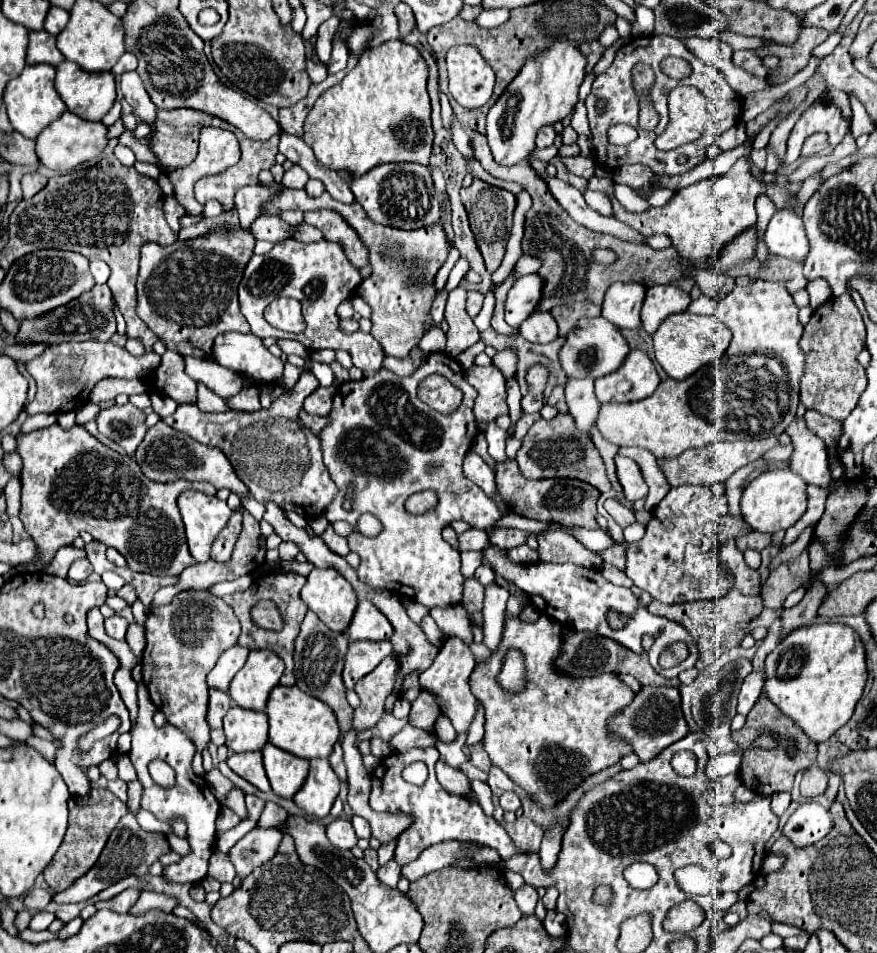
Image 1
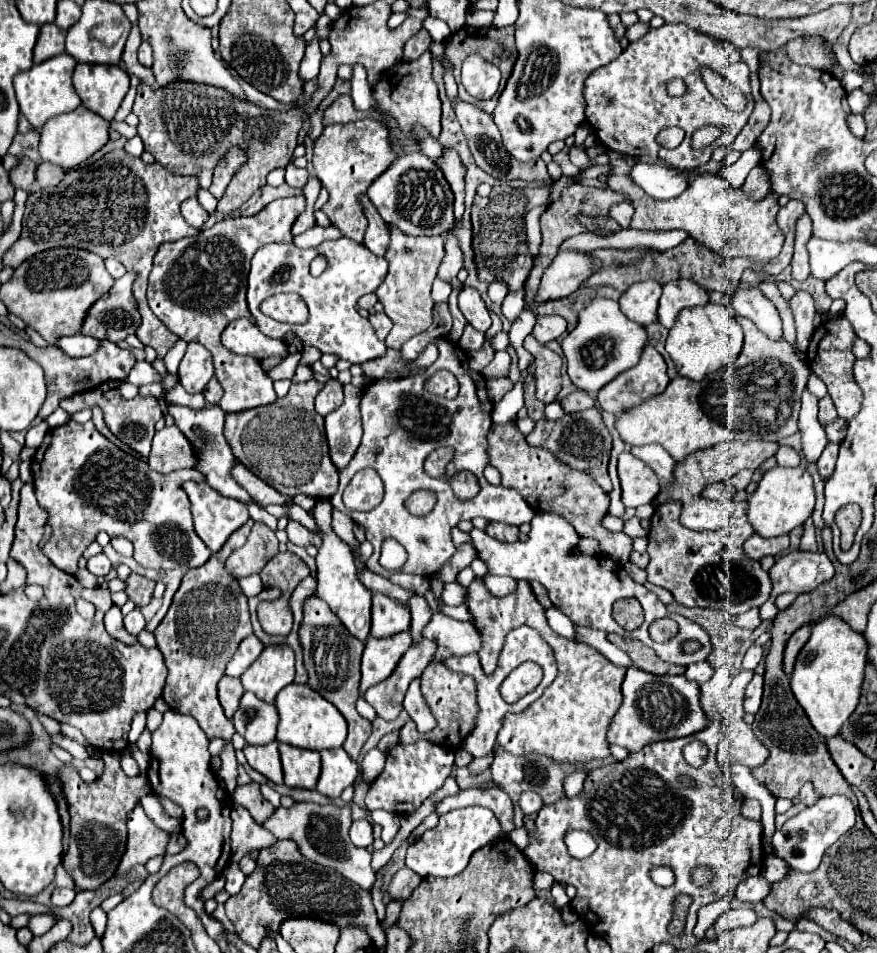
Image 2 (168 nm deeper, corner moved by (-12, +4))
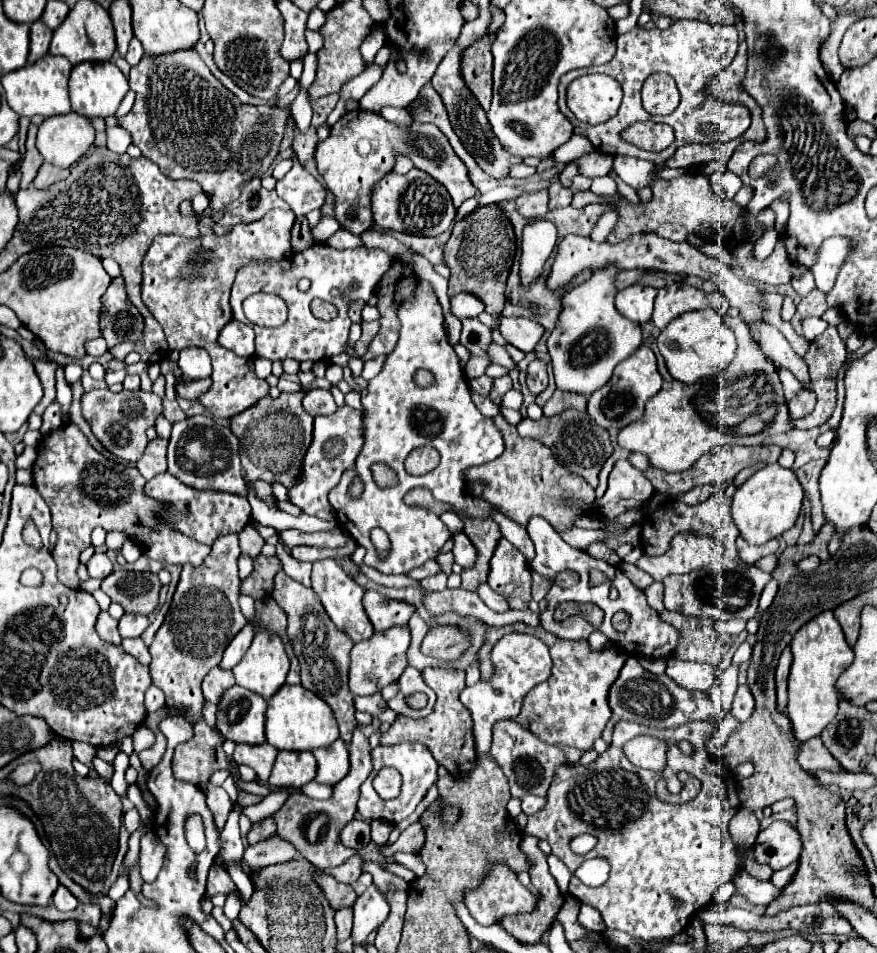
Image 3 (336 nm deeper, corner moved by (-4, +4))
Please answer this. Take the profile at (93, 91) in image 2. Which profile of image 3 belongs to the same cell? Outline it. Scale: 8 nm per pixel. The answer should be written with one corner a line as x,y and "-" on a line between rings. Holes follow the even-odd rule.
82,62
70,72
70,102
72,110
86,118
114,116
124,94
128,92
128,80
112,62

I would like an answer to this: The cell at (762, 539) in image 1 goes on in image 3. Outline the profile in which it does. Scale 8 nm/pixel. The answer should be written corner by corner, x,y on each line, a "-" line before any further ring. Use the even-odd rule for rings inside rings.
738,538
736,546
738,546
738,556
740,556
740,560
746,562
746,564
754,564
756,560
760,560
760,558
764,558
764,556
770,556
770,554
776,554
776,552
778,552
778,540
770,540
770,542
766,542
766,544
752,546
752,544
748,544
746,540

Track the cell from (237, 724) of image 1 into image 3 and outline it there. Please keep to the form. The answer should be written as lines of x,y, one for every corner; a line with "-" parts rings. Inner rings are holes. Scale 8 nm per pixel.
232,686
224,692
218,704
218,728
226,740
236,744
264,742
264,712
266,700
242,686

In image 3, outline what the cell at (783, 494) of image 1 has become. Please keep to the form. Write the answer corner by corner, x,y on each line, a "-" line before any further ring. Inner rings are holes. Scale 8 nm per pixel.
770,464
752,474
732,498
732,518
740,530
740,536
750,544
764,544
782,536
794,526
802,508
802,486
790,468

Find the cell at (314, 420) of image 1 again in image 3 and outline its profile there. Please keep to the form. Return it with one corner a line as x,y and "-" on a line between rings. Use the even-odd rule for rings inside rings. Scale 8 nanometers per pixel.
344,404
330,416
314,418
314,438
312,438
312,444
304,458
302,478
294,488
288,490
292,504
300,506
304,510
304,514
316,516
326,522
334,520
334,510
330,508
328,492
338,484
338,480
346,468
354,468
362,444
364,444
362,416
358,410

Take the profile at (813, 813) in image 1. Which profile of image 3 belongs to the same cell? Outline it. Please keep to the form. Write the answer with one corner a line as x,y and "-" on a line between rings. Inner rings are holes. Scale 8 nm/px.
776,820
758,834
756,860
768,864
772,870
790,866
800,858
802,836
792,822

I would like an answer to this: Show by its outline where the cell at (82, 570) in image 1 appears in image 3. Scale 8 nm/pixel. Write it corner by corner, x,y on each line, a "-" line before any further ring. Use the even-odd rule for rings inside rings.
94,554
86,566
88,566
90,578
100,578
100,580
106,578
114,570
114,566
106,554

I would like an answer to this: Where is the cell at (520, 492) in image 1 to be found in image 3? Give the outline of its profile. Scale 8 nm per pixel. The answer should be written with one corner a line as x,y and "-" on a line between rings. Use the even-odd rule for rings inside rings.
496,416
494,418
496,428
502,432
504,438
504,452
482,466
470,468
466,478
474,480
474,478
482,478
488,482
486,490
484,490
484,498
488,502
492,502
494,506
498,506
508,518
516,520
518,524
526,526
526,522
532,516
544,516
558,532
566,532
574,526
574,520
580,514
558,514
558,498
566,500
578,500
584,506
594,504
596,496
594,496
594,488
580,476
568,472
562,464
558,464
558,460
554,458
554,454
550,452
550,448
546,448
544,444
540,444
538,440
532,438
520,438
516,432
516,426
508,424
504,420
504,416

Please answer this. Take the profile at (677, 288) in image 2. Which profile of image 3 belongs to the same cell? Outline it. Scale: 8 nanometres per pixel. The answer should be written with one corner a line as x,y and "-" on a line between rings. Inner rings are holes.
670,284
658,290
652,322
662,330
676,316
690,310
702,310
706,306
708,306
708,298
702,290
688,284

